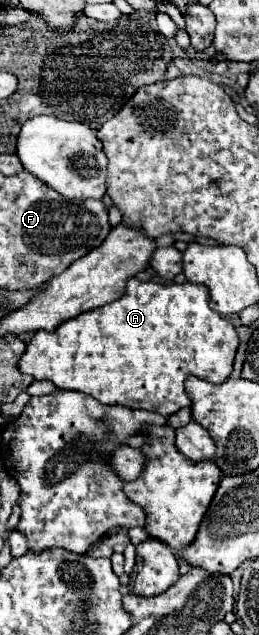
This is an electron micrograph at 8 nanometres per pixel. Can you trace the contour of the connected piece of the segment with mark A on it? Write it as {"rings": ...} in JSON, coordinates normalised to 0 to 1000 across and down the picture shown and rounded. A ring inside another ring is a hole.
{"rings":[[[502,438],[486,444],[486,463],[456,472],[270,501],[208,523],[139,523],[69,576],[93,589],[131,592],[139,598],[201,598],[216,611],[347,620],[394,636],[556,643],[656,655],[726,639],[710,602],[734,589],[857,605],[896,586],[919,526],[888,504],[857,501],[803,482],[803,469],[803,454],[780,447],[710,444],[625,450]]]}

